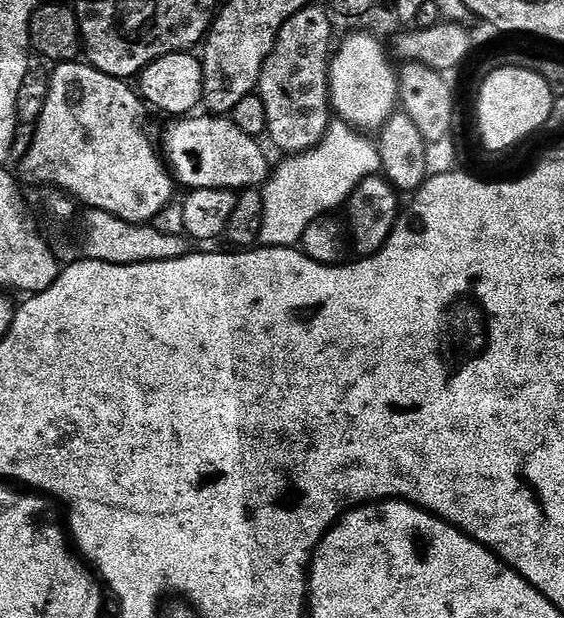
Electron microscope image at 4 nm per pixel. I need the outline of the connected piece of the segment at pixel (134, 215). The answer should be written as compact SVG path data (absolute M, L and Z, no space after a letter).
M82 60L66 61L62 64L55 65L52 70L53 72L48 84L48 92L38 118L38 136L31 140L30 146L24 158L21 160L19 168L16 168L19 179L24 184L26 182L28 184L58 186L59 188L57 189L59 191L75 199L77 203L82 202L87 204L85 206L87 209L95 212L107 212L124 222L132 222L133 224L151 223L156 218L156 214L160 214L160 210L164 210L175 199L174 188L176 189L176 181L170 169L166 167L155 141L153 144L150 141L149 134L146 133L146 112L148 113L148 108L142 97L138 95L137 91L127 81L112 78Z

